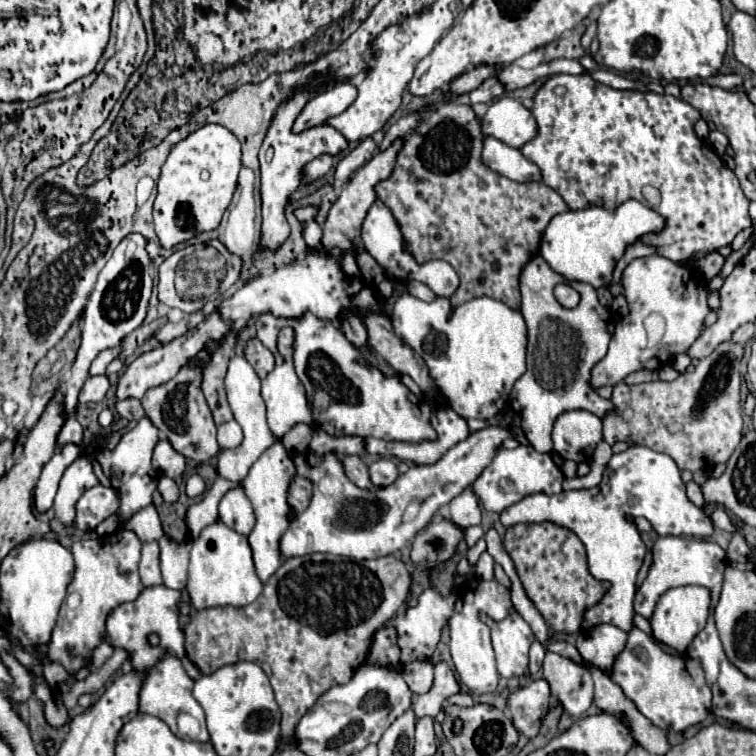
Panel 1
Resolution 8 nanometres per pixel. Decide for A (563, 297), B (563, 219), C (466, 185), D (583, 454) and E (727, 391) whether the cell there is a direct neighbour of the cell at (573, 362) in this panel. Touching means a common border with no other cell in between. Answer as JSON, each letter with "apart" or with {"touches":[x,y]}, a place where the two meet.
{"A":{"touches":[562,304]},"B":{"touches":[550,267]},"C":{"touches":[518,280]},"D":{"touches":[564,412]},"E":{"touches":[612,411]}}

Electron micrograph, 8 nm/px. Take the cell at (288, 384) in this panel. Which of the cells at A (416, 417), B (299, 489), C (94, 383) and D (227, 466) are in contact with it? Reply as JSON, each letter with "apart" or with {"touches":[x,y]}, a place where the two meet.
{"A":{"touches":[294,367]},"B":"apart","C":"apart","D":{"touches":[265,411]}}

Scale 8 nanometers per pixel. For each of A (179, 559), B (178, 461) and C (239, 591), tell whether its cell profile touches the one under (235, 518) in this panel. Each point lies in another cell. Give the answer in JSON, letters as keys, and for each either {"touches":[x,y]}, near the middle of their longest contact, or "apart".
{"A":"apart","B":"apart","C":{"touches":[232,528]}}

